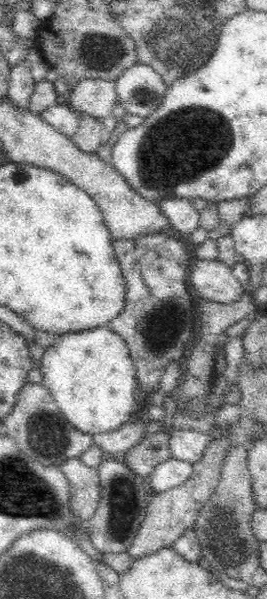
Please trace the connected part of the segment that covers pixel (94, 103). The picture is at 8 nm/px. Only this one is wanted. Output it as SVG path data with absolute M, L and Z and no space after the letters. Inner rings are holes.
M83 80L73 88L67 105L81 115L90 115L104 119L112 113L118 97L116 96L116 82L107 80Z

